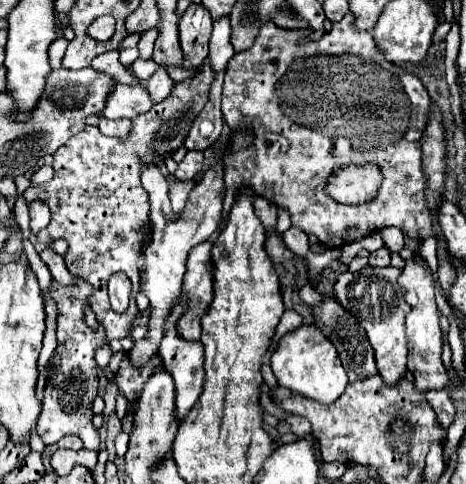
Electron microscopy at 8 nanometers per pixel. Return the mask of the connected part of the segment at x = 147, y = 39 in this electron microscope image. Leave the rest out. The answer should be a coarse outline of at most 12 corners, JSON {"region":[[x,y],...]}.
{"region":[[158,25],[142,33],[140,59],[152,57],[152,45],[160,33]]}

